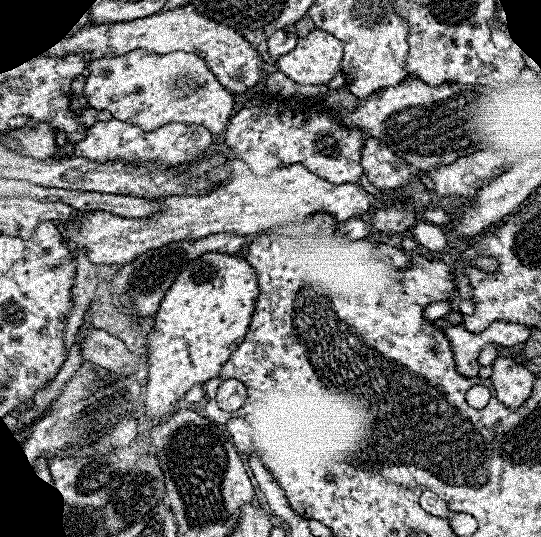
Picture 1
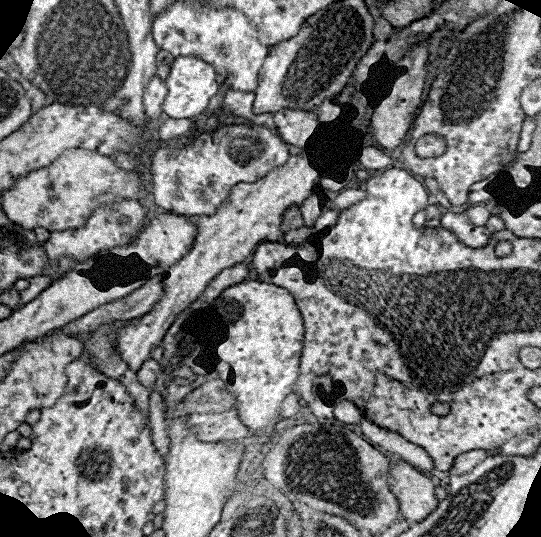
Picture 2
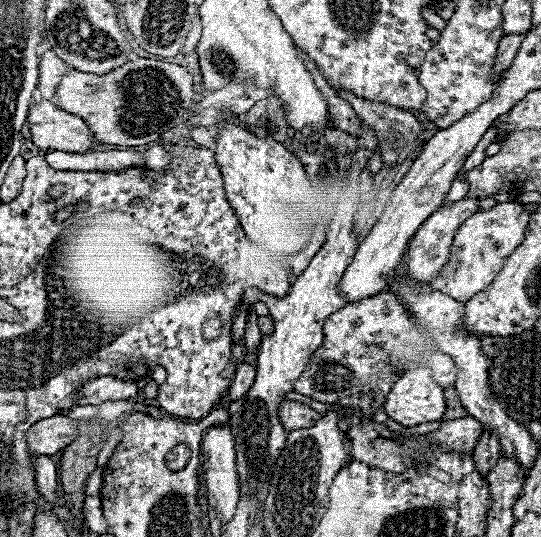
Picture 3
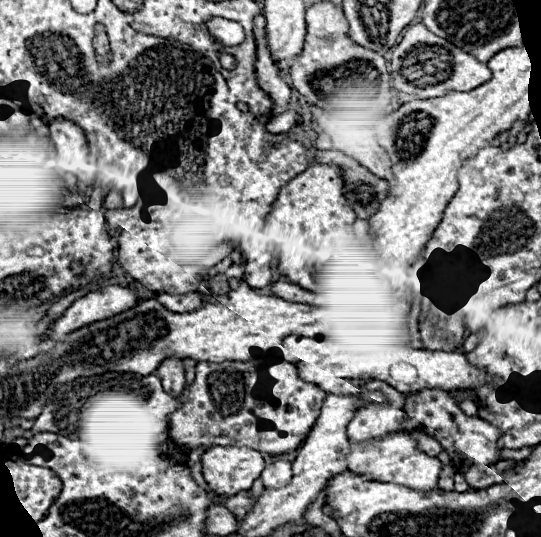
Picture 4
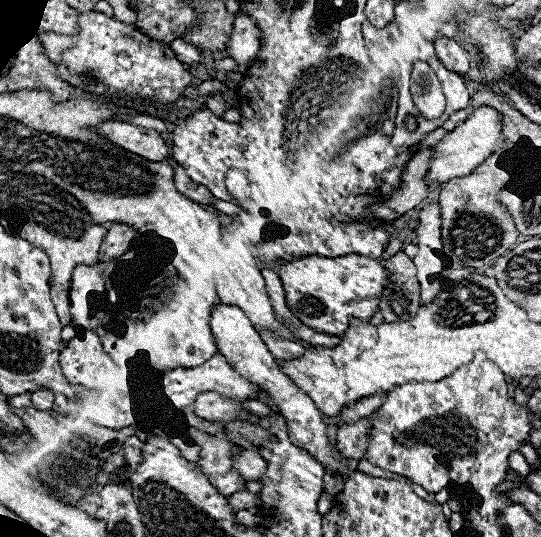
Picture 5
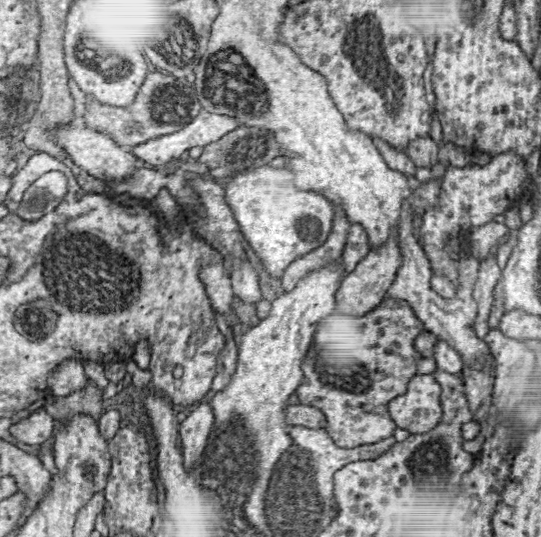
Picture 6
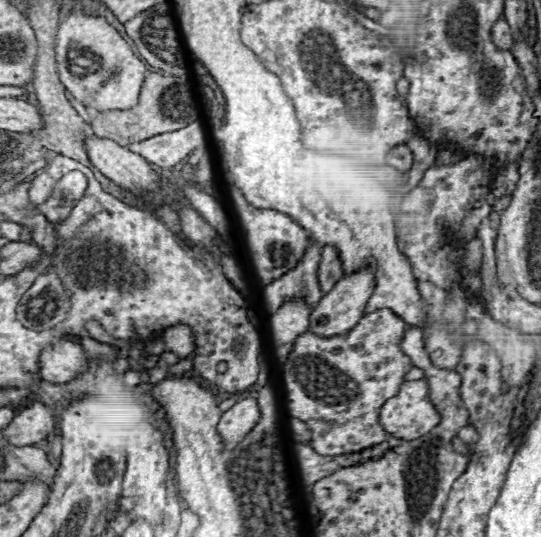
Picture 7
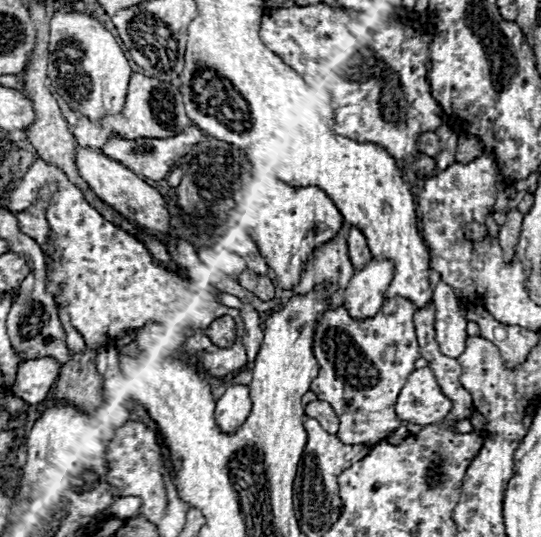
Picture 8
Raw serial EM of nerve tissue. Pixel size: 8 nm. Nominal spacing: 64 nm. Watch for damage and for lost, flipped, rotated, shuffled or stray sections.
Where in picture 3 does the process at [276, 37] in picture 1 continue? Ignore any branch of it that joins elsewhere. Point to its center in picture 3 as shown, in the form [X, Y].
[443, 367]

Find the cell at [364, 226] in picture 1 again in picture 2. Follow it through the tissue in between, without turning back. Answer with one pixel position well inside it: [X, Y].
[310, 209]

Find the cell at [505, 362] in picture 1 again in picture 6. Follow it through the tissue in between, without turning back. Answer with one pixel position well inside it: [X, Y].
[36, 430]

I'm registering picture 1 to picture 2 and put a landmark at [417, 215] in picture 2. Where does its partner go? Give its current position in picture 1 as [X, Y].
[429, 310]

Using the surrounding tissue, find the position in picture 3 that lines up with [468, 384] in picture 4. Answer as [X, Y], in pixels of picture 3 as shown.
[468, 141]

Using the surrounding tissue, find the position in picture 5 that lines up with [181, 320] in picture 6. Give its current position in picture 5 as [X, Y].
[256, 174]

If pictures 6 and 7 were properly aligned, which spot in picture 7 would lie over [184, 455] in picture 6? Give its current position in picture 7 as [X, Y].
[220, 448]

